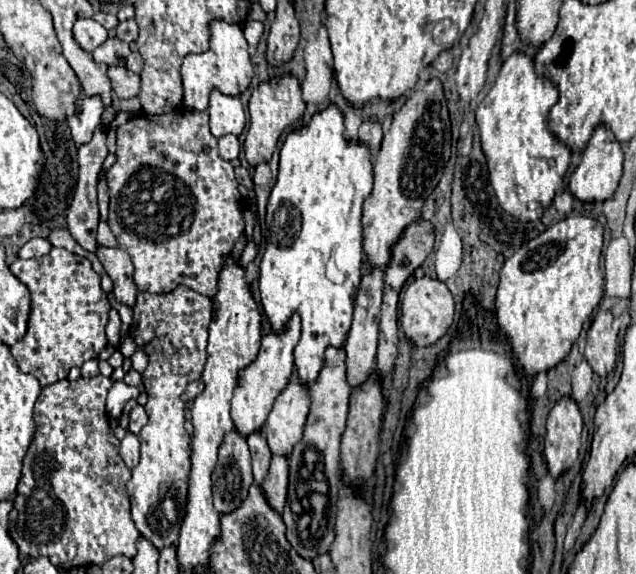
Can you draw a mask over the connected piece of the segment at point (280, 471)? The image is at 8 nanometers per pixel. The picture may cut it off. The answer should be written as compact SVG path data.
M274 455L272 463L270 463L268 477L262 483L262 491L264 491L264 497L266 497L268 505L276 513L282 513L282 509L284 509L286 491L288 491L286 487L288 487L288 459Z

